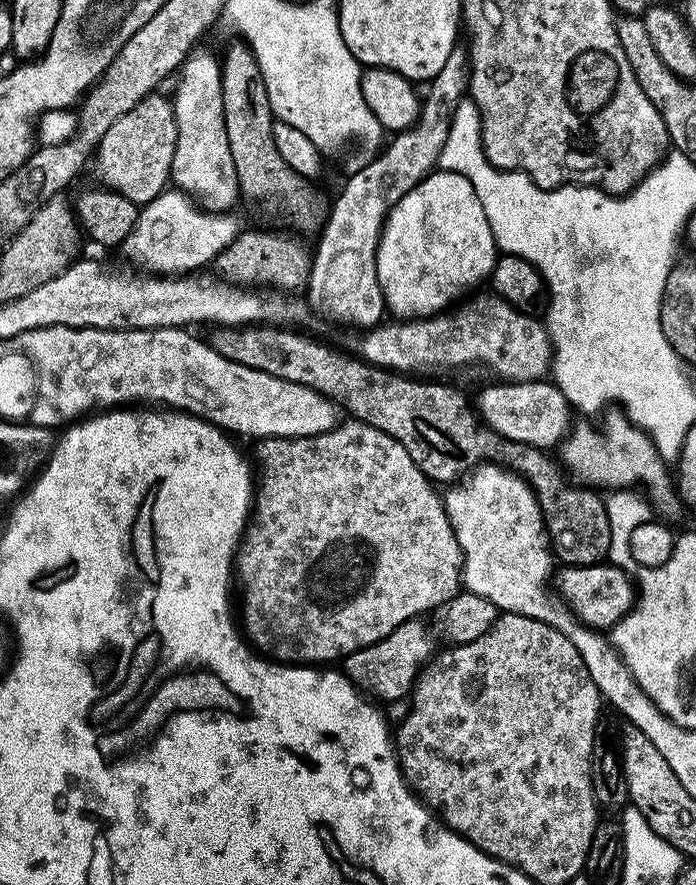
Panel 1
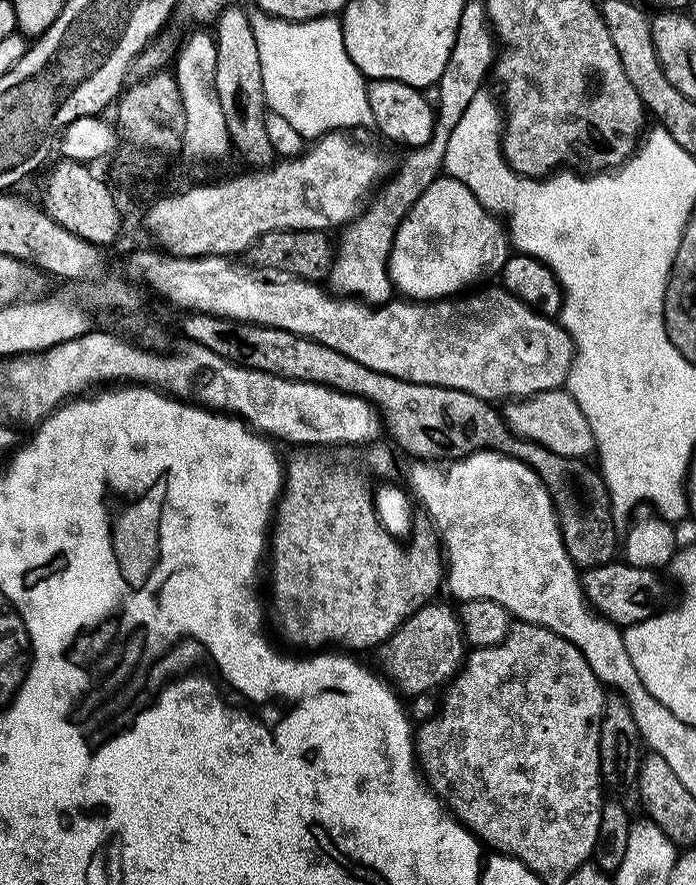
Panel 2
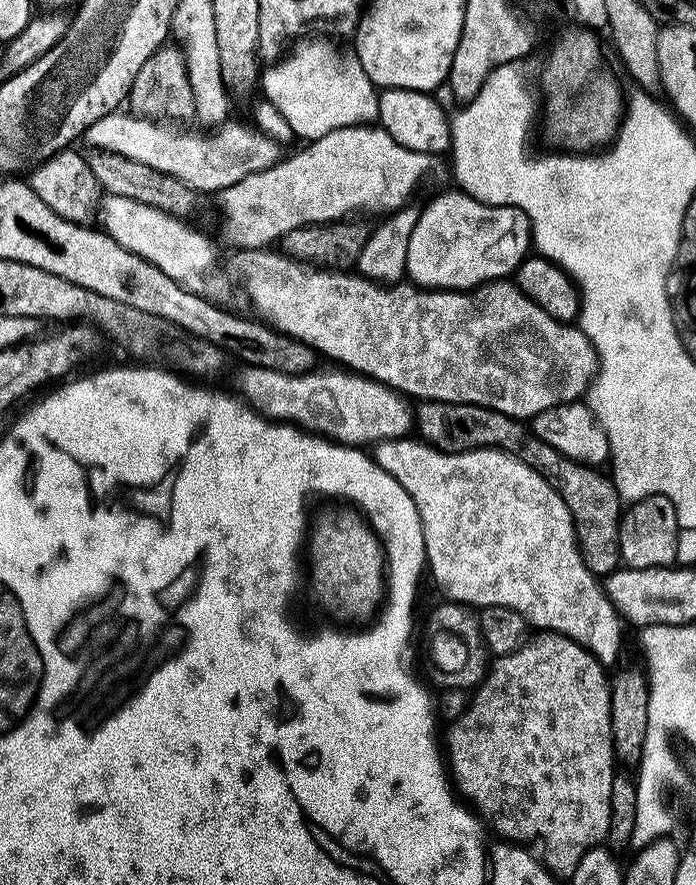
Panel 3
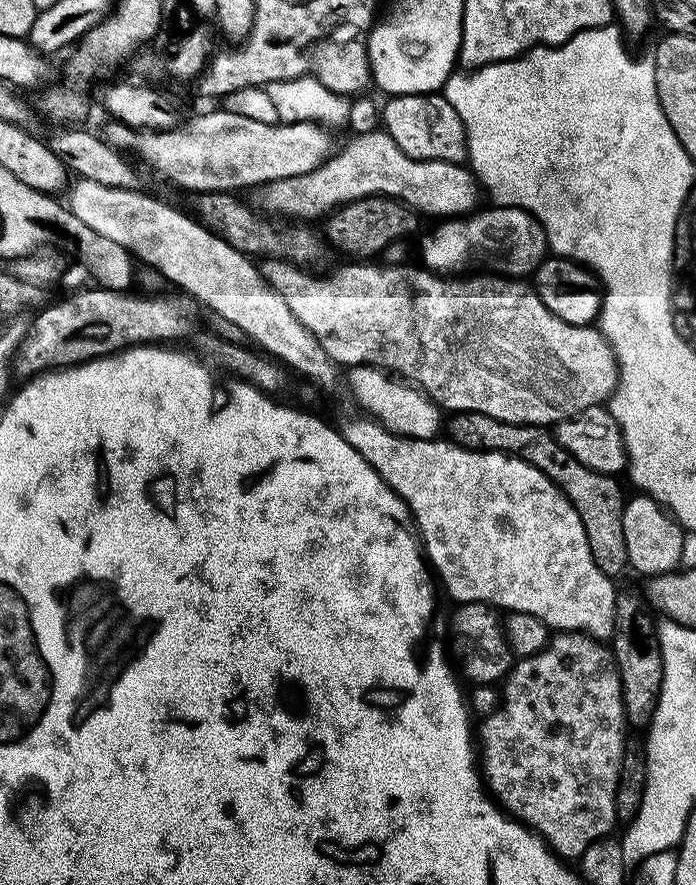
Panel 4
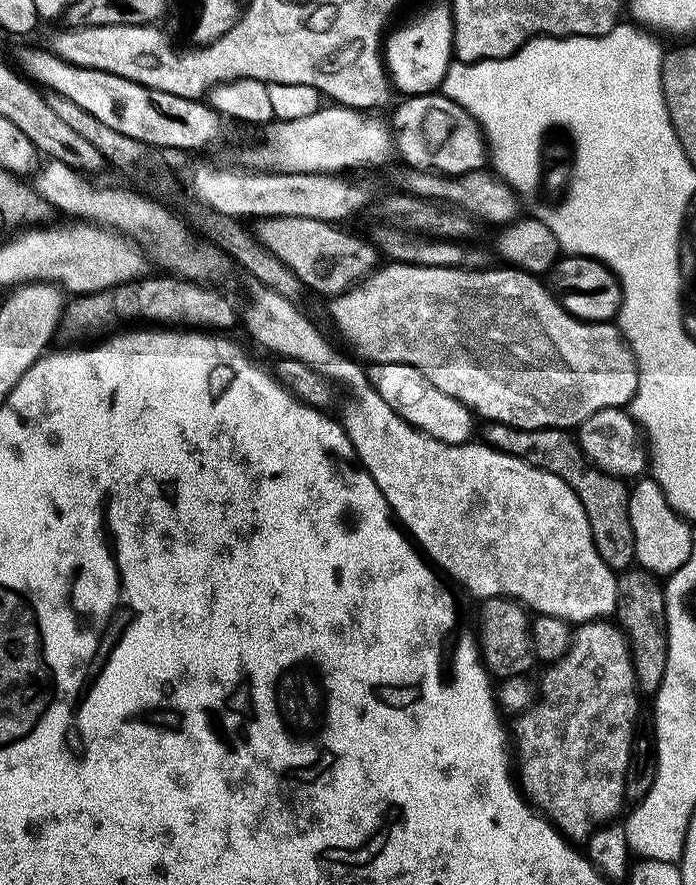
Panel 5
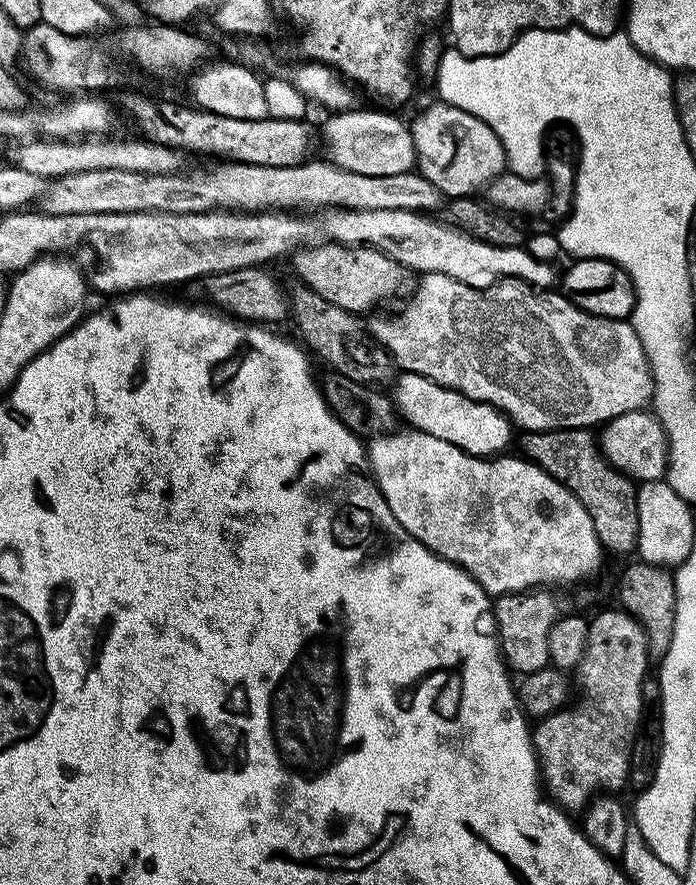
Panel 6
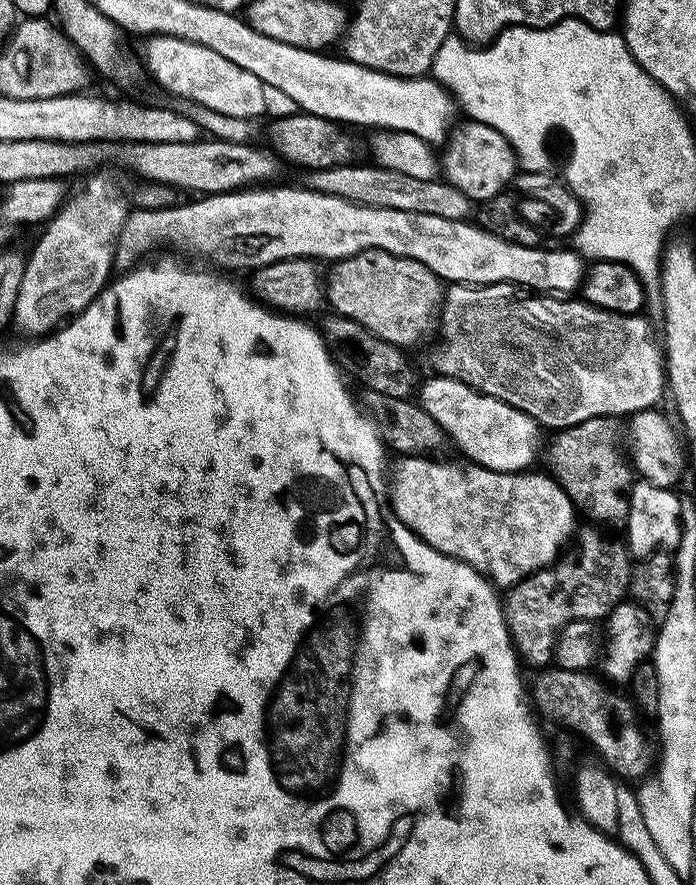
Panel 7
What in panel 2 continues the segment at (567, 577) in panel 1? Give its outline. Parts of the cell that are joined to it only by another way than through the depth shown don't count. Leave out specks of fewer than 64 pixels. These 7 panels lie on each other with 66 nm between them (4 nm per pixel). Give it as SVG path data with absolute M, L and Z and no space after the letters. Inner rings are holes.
M613 562L602 566L594 566L587 569L582 576L584 597L600 615L606 617L610 623L623 630L629 628L632 624L637 624L646 618L655 616L657 612L665 607L664 584L660 581L660 576L659 571L650 568L639 568L627 562Z

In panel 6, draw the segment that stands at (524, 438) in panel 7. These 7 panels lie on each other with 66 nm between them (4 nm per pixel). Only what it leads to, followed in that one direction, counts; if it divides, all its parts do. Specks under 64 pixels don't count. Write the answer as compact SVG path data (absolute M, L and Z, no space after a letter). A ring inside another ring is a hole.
M401 371L392 386L390 396L397 413L403 419L405 416L412 423L409 425L417 432L442 438L442 442L450 442L450 446L458 446L458 450L485 458L503 453L507 449L504 447L512 440L514 428L508 417L489 404L466 398L460 392L438 386L438 382L413 372Z

